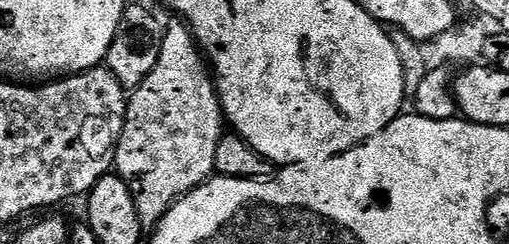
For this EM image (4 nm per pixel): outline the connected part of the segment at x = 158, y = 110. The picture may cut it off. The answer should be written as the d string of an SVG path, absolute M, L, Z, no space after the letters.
M174 19L170 26L167 24L162 30L160 59L156 59L152 75L148 75L148 79L144 79L144 83L140 83L140 87L129 94L124 131L114 152L114 169L117 176L130 186L130 194L134 197L143 226L157 226L171 205L215 176L216 147L224 135L222 125L222 103L218 100L216 82L204 60L204 54L190 32L189 25Z

